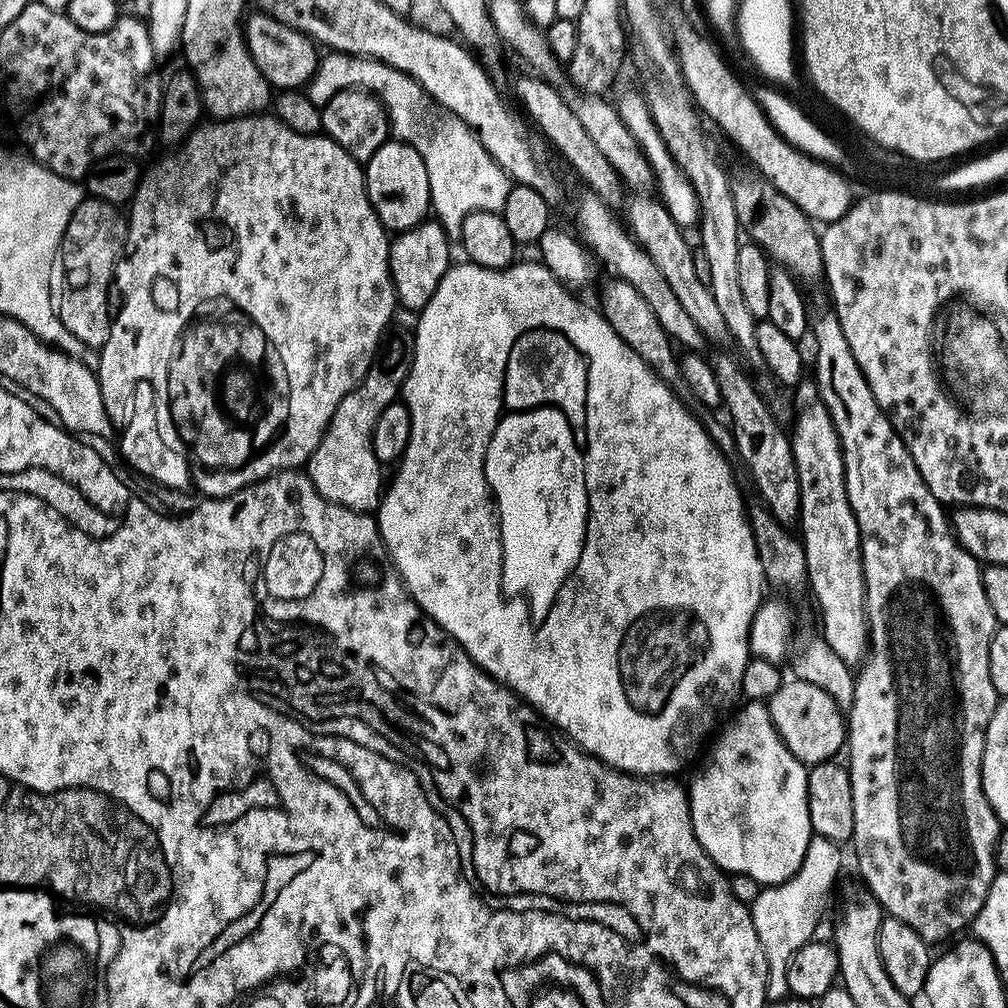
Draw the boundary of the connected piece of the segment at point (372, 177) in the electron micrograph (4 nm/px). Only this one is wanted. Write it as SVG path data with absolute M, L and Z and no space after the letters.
M395 138L374 150L364 168L364 184L368 188L368 200L372 209L378 214L385 228L393 233L405 232L423 224L429 215L432 199L430 198L430 182L426 178L426 162L418 150Z

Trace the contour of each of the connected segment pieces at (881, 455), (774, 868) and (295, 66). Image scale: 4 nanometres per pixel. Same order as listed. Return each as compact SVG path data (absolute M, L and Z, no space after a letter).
M825 306L817 316L815 313L811 317L810 336L811 339L816 339L814 379L822 394L822 402L826 402L830 410L834 430L838 430L838 438L844 451L846 494L850 498L850 506L854 510L854 518L858 522L860 531L860 553L868 607L870 651L855 673L854 702L846 712L846 756L848 752L846 767L850 774L854 798L854 830L850 844L851 847L856 847L856 864L860 867L861 876L859 879L864 887L872 891L881 909L887 915L906 922L906 926L910 926L910 930L917 932L929 946L936 946L939 940L951 941L953 937L960 934L955 932L960 932L963 928L965 931L976 919L978 910L982 910L986 902L986 894L990 894L992 880L998 871L996 840L1000 837L1002 825L994 814L990 802L986 802L982 790L984 739L988 723L998 703L998 693L994 690L994 682L990 678L990 642L996 633L998 621L994 610L990 610L990 602L982 586L980 561L971 556L956 540L945 505L941 504L938 498L934 498L934 494L930 494L926 482L922 482L922 474L918 474L918 466L914 466L914 458L910 458L910 450L906 450L902 438L894 430L888 415L880 409L874 394L870 394L870 386L858 362L854 362L854 354L850 354L850 342L846 342L846 334L842 334L840 320L831 307Z
M767 703L742 704L735 709L736 717L715 733L711 741L712 753L704 769L693 778L692 788L690 784L687 789L688 805L692 807L692 829L696 841L718 867L726 874L746 874L761 886L771 886L786 882L798 866L802 866L802 858L806 858L808 843L814 835L808 813L808 768L794 758L782 742L770 718Z
M260 10L257 16L249 15L243 21L244 41L258 70L276 90L300 90L316 73L318 63L317 45L306 34L294 30L288 24L278 22L267 11Z

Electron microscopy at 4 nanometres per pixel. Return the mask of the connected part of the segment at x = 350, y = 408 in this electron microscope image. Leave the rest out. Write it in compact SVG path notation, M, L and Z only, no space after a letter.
M389 327L380 339L376 356L360 384L354 390L350 390L350 394L346 394L342 402L338 402L338 410L334 410L322 442L316 447L306 465L308 477L314 482L318 494L355 512L372 514L380 507L382 465L378 462L372 445L374 426L378 422L378 414L382 414L386 406L397 403L410 374L410 366L414 362L416 337L413 329L396 327Z

